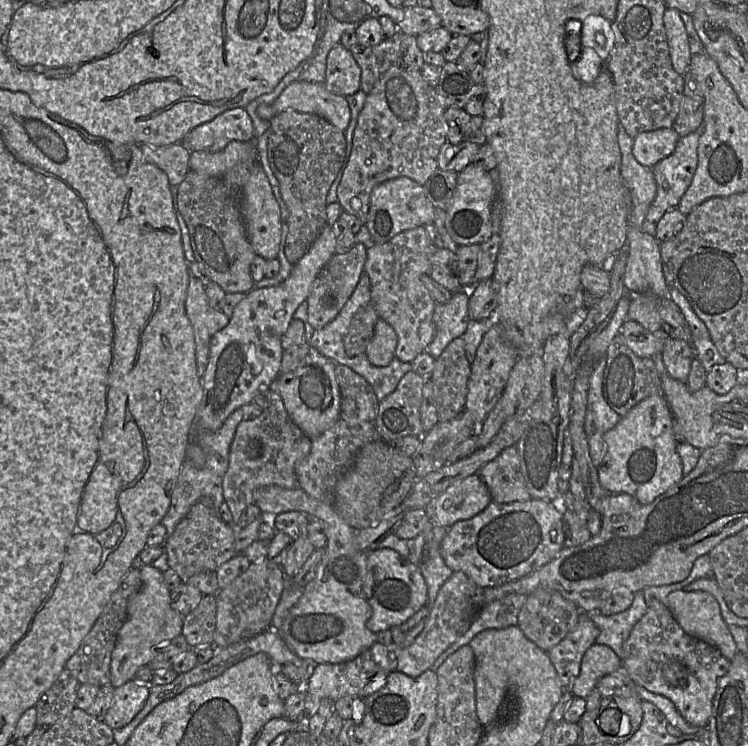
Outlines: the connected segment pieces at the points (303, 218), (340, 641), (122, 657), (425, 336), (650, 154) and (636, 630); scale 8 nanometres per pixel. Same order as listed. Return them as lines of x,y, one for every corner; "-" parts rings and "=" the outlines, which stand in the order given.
285,110
270,120
267,141
269,165
279,182
289,211
284,252
296,264
310,249
327,223
327,194
347,162
345,134
317,114
=
274,485
259,487
253,492
253,504
262,511
263,516
270,518
289,511
298,511
308,516
315,516
322,522
327,537
315,578
304,587
303,594
292,607
281,627
275,631
297,656
313,660
317,664
336,664
350,661
370,648
377,641
377,633
373,633
366,627
366,622
372,614
372,608
363,592
368,553
359,549
356,530
343,521
332,505
310,497
300,488
286,489
=
144,564
139,569
142,585
128,600
127,618
112,652
110,672
114,688
134,680
137,671
148,666
162,646
182,633
185,616
171,607
170,589
163,577
165,568
=
416,227
394,236
385,243
367,248
364,274
370,281
371,301
379,319
395,330
398,342
395,358
411,363
425,352
435,336
433,322
435,302
421,278
430,275
431,259
437,249
430,241
425,227
=
671,127
643,132
633,139
636,160
643,166
653,167
674,152
680,136
=
662,602
648,607
633,626
621,660
621,667
637,685
671,700
683,718
700,729
706,727
711,715
718,681
731,665
718,648
688,635

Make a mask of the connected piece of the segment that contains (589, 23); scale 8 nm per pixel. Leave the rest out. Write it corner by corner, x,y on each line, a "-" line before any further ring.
589,15
582,21
581,47
592,48
603,61
606,61
615,41
611,22
600,15

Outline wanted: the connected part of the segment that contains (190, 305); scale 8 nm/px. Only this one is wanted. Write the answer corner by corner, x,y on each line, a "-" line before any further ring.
191,274
185,311
193,327
197,370
199,376
202,376
209,361
211,339
215,333
227,326
230,318
209,305
204,285

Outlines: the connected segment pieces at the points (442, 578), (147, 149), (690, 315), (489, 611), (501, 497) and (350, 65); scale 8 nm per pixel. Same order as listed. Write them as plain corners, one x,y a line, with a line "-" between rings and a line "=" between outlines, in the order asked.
428,543
424,546
418,567
427,586
427,605
432,608
441,587
453,571
445,564
440,548
429,547
=
182,143
166,146
140,145
147,162
156,165
168,178
170,186
178,186
190,170
190,153
=
668,289
668,297
679,307
691,330
691,346
697,358
708,373
714,365
726,363
718,352
706,325
698,318
688,300
677,290
=
510,593
481,607
469,629
436,659
431,670
436,672
451,654
468,645
481,631
517,625
517,616
526,598
524,594
=
516,444
484,464
478,475
488,487
493,502
512,503
531,498
520,470
=
340,42
329,51
325,75
324,83
332,93
349,96
360,90
361,68

